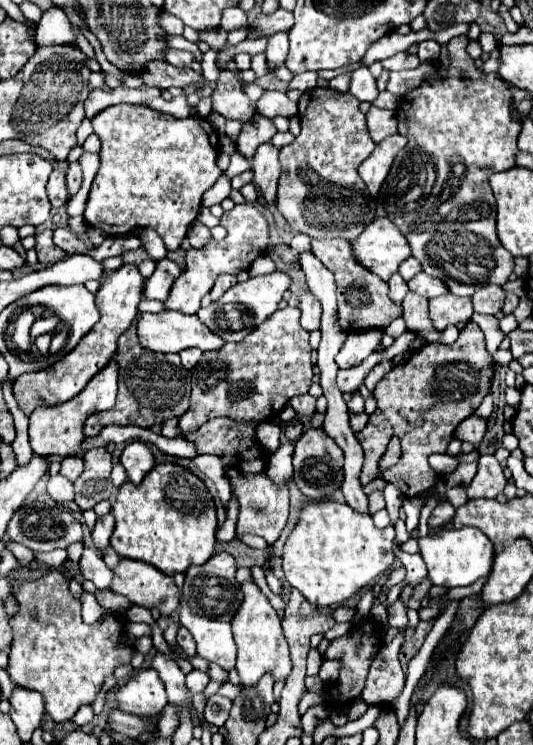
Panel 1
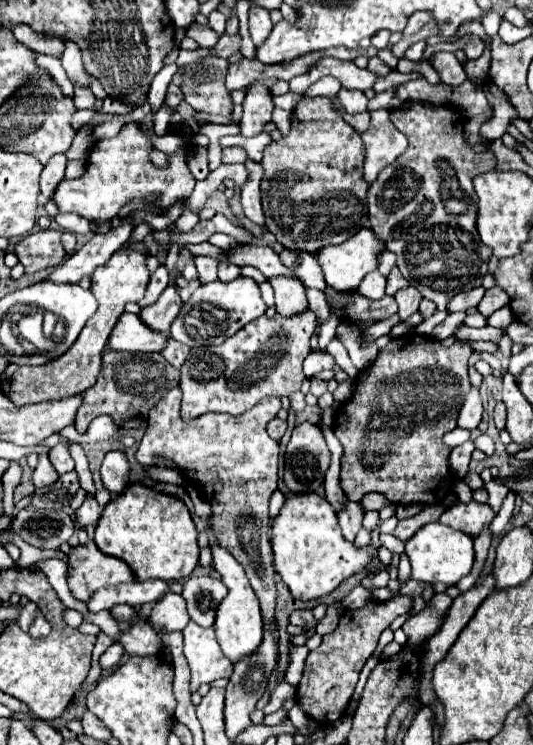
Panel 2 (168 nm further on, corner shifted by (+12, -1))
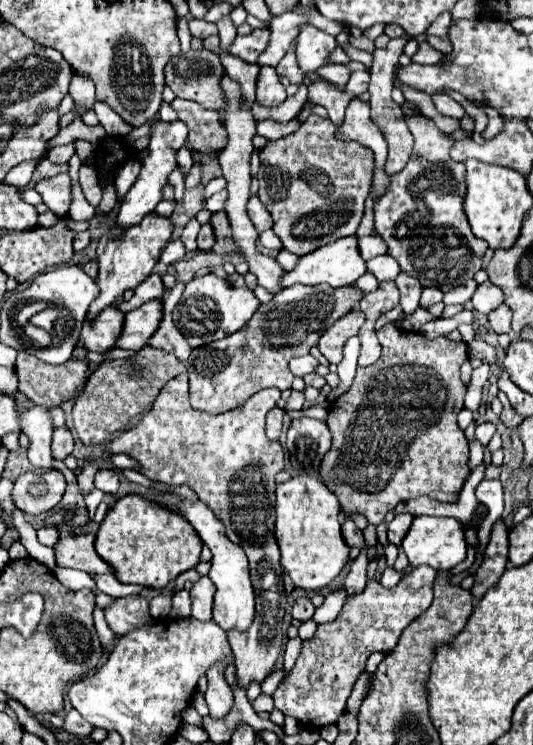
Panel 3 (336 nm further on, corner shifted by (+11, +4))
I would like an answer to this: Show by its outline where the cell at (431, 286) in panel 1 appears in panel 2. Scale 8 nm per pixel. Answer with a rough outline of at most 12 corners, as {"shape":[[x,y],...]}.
{"shape":[[398,267],[392,269],[388,279],[386,295],[396,295],[396,291],[410,285],[402,277]]}

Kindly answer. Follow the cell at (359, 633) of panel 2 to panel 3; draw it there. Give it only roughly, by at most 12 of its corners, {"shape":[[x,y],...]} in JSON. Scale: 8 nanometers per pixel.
{"shape":[[433,568],[367,580],[303,642],[273,692],[303,726],[335,724],[373,652],[429,608]]}

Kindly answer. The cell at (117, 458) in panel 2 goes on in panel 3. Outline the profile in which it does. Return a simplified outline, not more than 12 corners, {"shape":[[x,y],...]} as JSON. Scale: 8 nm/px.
{"shape":[[103,468],[95,474],[95,488],[115,494],[119,472]]}

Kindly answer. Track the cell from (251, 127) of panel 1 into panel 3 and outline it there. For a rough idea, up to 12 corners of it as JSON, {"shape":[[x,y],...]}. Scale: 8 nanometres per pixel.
{"shape":[[263,66],[257,102],[277,106],[287,98],[273,66]]}

